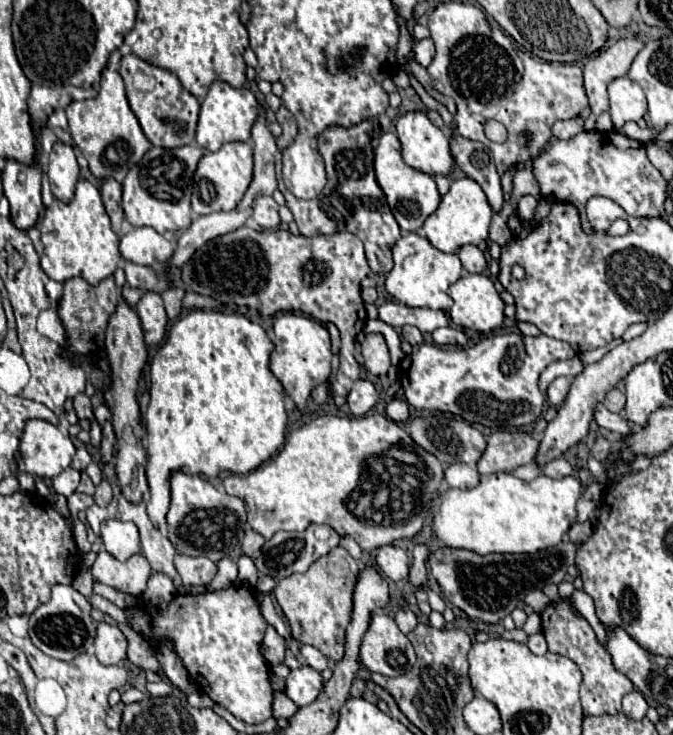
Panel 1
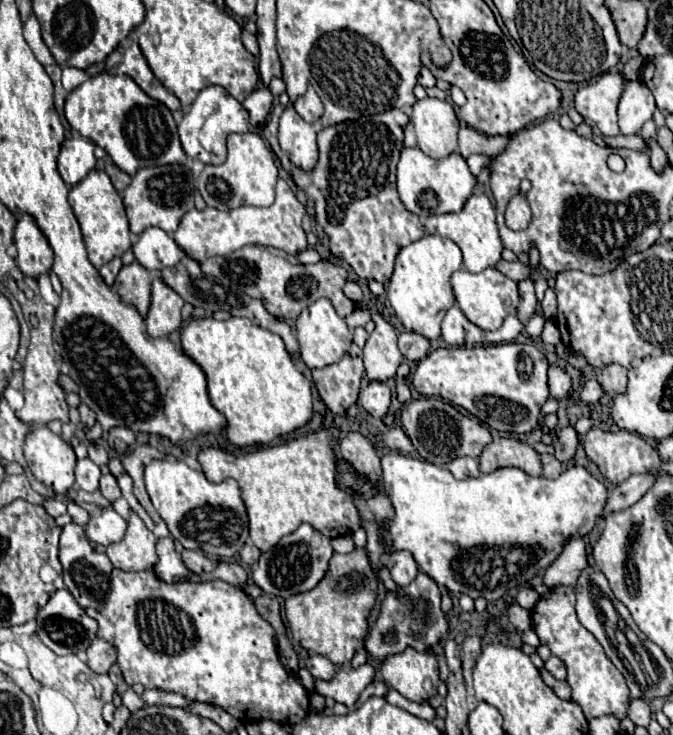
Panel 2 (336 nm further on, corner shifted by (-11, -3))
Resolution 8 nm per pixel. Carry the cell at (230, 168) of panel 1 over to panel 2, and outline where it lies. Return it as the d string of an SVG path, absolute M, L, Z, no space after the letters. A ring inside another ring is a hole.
M230 134L228 158L220 166L206 164L198 176L198 192L210 208L234 210L240 206L270 206L274 200L274 186L278 180L278 168L264 140L254 134Z

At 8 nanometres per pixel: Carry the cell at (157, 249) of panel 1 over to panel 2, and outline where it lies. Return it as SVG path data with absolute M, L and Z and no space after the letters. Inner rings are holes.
M146 228L132 246L136 260L146 270L162 270L176 266L186 254L162 228Z

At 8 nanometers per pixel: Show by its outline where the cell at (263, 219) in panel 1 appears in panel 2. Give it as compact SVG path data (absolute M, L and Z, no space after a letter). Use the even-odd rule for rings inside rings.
M278 180L276 184L276 200L268 208L236 208L228 212L220 212L216 208L206 210L192 210L184 220L180 222L180 228L174 232L176 244L198 264L206 262L214 256L224 256L228 252L234 252L248 244L260 244L260 246L272 246L278 250L284 250L288 254L296 254L298 250L304 250L308 246L306 234L302 228L302 216L306 214L306 206L298 202L294 190L286 180Z

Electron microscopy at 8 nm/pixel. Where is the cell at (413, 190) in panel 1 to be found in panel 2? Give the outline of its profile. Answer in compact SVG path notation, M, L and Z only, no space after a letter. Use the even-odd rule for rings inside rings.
M404 148L398 162L398 192L404 206L416 214L420 220L426 220L434 214L460 212L468 196L472 194L476 178L472 176L466 160L454 152L448 158L434 160L426 156L420 148Z

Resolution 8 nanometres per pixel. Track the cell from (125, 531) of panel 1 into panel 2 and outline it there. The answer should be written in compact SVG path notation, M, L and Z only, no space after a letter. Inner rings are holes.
M104 510L98 518L92 518L92 520L88 522L86 536L88 536L88 540L92 540L94 544L110 546L110 544L114 544L114 542L124 540L126 526L128 526L128 522L126 522L120 514L116 514L114 510Z

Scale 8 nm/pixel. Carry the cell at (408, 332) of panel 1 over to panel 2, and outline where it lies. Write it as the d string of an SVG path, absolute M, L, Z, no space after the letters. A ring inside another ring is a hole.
M404 330L400 336L398 336L398 348L402 352L404 358L408 360L422 360L428 350L430 350L430 340L426 340L424 336L416 334L416 332L410 332L410 330Z

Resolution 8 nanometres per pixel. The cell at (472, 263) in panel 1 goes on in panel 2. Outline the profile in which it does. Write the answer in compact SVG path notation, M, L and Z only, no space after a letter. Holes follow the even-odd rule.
M500 260L500 262L496 264L496 268L498 268L504 276L508 276L510 280L514 280L514 282L524 280L524 278L530 276L530 268L524 266L524 264L520 264L520 262L506 262L506 260Z

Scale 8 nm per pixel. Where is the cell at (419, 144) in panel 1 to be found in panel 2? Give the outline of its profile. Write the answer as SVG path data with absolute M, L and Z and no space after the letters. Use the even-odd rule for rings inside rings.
M436 98L418 100L414 104L412 122L416 128L418 148L426 156L438 160L456 152L458 118L450 102L436 100Z

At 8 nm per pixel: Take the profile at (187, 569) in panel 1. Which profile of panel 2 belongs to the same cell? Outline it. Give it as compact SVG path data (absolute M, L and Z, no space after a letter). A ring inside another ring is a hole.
M184 550L184 552L182 552L182 562L184 562L186 568L188 568L190 572L194 572L194 574L210 572L210 570L216 568L216 564L214 564L210 558L198 554L196 550Z

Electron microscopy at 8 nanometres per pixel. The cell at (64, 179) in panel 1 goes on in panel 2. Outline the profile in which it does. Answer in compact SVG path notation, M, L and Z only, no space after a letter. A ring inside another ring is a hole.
M66 138L58 156L58 172L66 186L76 186L94 166L94 146L82 138Z

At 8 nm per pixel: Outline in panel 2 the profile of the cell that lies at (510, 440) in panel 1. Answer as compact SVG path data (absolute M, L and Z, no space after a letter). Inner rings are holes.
M516 438L492 440L480 454L480 460L482 460L480 464L482 474L488 474L504 466L516 466L528 472L530 476L542 476L542 462L538 452L530 444L524 444Z

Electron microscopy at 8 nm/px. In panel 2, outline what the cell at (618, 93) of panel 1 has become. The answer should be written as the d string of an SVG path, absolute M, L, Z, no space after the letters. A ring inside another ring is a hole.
M642 80L628 82L618 104L618 126L622 134L638 134L642 124L652 120L654 96Z

